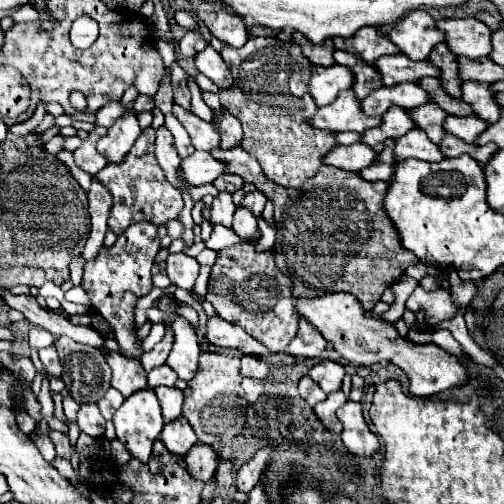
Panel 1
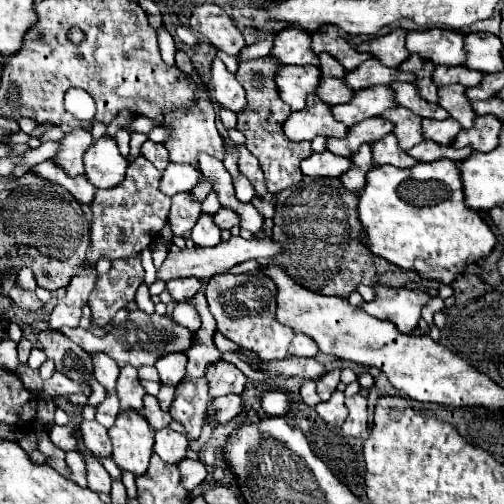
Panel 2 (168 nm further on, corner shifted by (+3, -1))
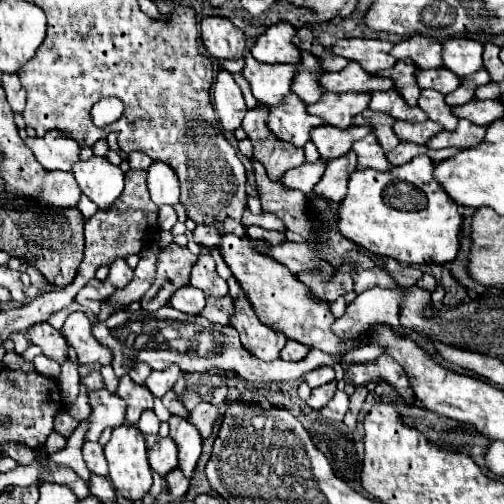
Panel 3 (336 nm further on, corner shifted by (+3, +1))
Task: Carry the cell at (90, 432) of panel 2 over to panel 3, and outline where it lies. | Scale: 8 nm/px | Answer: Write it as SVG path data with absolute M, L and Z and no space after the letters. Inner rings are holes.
M97 442L83 444L83 460L91 474L99 474L99 476L107 474L107 460L103 456L103 448Z

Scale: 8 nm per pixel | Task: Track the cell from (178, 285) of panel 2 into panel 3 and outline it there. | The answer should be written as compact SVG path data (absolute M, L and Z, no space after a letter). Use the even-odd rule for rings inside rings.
M185 286L185 288L179 288L179 290L171 296L171 302L169 302L169 304L171 304L173 308L177 308L179 312L199 316L201 310L205 308L205 294L203 294L199 288Z

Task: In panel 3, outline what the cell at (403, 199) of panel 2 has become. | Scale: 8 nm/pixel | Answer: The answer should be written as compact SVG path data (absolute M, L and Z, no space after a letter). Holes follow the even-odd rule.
M417 156L403 166L395 166L389 172L377 170L357 170L349 178L347 196L341 200L337 210L337 232L357 246L365 248L375 256L395 258L403 264L445 264L457 256L459 248L459 226L461 216L457 204L447 196L447 192L433 178L433 162L427 156Z

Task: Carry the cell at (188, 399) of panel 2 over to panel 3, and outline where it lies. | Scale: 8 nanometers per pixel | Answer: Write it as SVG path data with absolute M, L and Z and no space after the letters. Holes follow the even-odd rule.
M171 416L169 436L177 444L177 452L179 452L179 466L177 468L181 468L181 472L187 478L191 478L195 464L201 456L201 436L199 436L197 428L179 416Z

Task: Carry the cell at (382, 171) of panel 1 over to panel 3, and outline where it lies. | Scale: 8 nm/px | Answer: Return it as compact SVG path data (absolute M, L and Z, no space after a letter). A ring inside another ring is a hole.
M347 152L345 156L337 160L327 160L325 172L317 186L313 188L315 196L325 196L329 202L341 202L347 194L347 180L353 174L357 166L357 156L353 152Z

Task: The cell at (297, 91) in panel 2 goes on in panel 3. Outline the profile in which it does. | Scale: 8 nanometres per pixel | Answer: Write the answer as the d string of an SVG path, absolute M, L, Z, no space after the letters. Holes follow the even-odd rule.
M245 54L245 66L241 70L243 78L249 82L251 92L259 104L275 106L289 94L289 86L295 76L293 64L261 64L253 56Z

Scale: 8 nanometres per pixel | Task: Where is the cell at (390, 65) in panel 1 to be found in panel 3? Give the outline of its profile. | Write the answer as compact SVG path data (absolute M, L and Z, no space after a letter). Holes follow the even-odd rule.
M349 62L339 72L323 72L319 84L325 92L375 92L393 88L393 80L367 74L357 62Z

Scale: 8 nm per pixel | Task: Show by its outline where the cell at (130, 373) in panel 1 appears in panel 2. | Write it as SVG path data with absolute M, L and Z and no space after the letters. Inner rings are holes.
M125 366L119 372L117 378L117 394L121 400L121 410L141 410L143 408L143 396L145 396L145 388L139 382L137 376L137 368L133 366Z

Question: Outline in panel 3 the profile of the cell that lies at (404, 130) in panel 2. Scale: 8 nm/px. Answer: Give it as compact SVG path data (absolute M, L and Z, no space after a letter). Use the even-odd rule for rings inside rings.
M365 110L353 118L353 126L371 126L373 128L373 134L377 136L377 140L385 152L393 150L399 144L399 138L395 136L395 132L391 128L393 122L395 120L391 116L387 116L383 112L373 112L373 110Z

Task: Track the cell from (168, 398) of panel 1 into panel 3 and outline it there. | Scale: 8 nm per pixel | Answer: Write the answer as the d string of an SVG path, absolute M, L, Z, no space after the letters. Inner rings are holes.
M147 410L147 412L141 414L141 418L139 418L139 422L137 422L137 428L139 428L143 434L155 434L155 436L157 436L157 432L159 432L159 418L155 416L155 412Z

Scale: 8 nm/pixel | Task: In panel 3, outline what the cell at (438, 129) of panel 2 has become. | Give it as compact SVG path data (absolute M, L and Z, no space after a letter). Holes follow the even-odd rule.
M425 120L421 124L413 124L413 122L395 122L393 124L393 132L397 132L397 136L401 136L401 142L415 142L415 144L425 144L429 142L429 138L433 138L435 134L439 134L443 128L437 126L431 120Z

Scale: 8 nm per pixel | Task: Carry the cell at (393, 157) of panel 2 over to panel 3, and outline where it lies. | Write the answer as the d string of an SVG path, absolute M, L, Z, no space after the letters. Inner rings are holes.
M373 134L357 140L351 150L357 154L359 168L371 168L371 170L379 170L379 172L391 170L391 164L387 162L387 158Z

